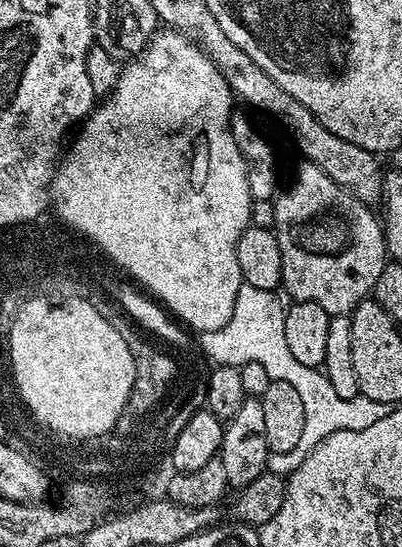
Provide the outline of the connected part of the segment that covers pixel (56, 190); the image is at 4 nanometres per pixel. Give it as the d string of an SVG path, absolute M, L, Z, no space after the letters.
M173 29L163 33L153 35L142 54L121 66L120 76L112 86L110 94L83 120L79 128L80 136L69 145L64 160L61 163L59 160L55 168L50 195L53 200L56 198L56 211L69 229L73 232L82 229L92 234L95 239L100 239L100 244L108 247L110 254L116 255L121 272L128 274L129 271L141 283L136 282L141 288L149 287L153 291L151 294L181 324L187 325L196 333L213 331L222 329L222 325L230 321L234 313L234 299L242 282L238 269L238 237L242 237L242 233L252 222L254 202L248 184L248 164L244 162L239 151L233 148L232 135L228 132L228 121L232 118L234 110L234 96L228 82L212 64L208 54L187 35Z

